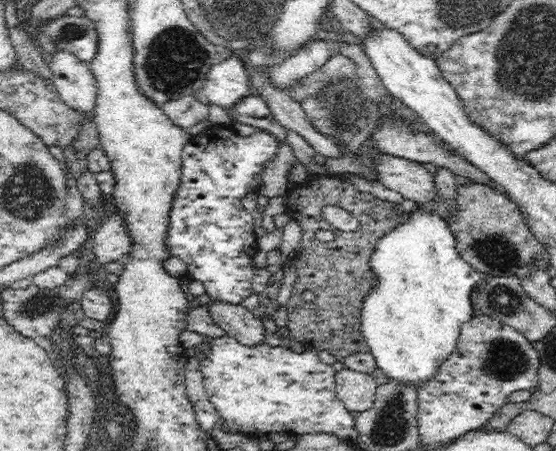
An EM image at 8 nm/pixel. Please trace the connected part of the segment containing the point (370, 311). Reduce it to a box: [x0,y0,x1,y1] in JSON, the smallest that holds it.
[360,205,485,389]

